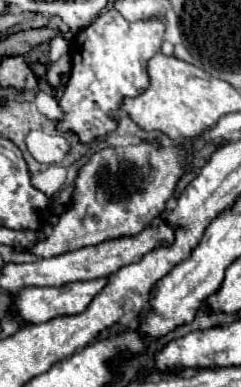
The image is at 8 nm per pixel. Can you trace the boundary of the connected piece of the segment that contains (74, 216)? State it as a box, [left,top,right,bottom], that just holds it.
[32,142,188,258]

